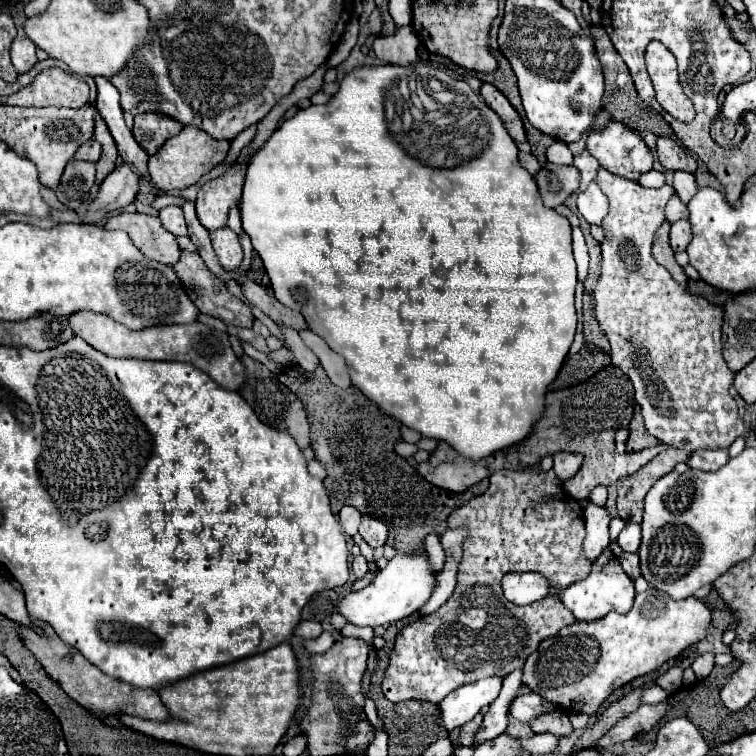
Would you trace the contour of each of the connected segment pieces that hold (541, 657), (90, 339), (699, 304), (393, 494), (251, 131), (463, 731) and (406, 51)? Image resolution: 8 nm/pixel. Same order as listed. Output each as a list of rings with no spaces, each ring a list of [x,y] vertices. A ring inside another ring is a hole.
[[[648,588],[646,592],[636,594],[634,608],[628,614],[610,612],[606,618],[594,622],[574,622],[572,626],[562,628],[556,636],[542,640],[538,650],[524,664],[524,684],[538,692],[546,702],[558,704],[564,712],[584,712],[592,716],[616,688],[658,670],[664,662],[676,658],[684,648],[700,642],[706,636],[710,622],[712,614],[700,598],[690,596],[684,600],[672,600],[656,588]]]
[[[80,310],[68,318],[76,336],[86,340],[92,348],[102,350],[112,358],[140,358],[140,360],[178,360],[196,366],[206,372],[214,382],[218,382],[226,390],[240,390],[244,386],[246,370],[238,356],[232,352],[230,340],[226,332],[212,330],[202,322],[194,324],[176,324],[176,326],[154,326],[146,330],[130,330],[118,322],[114,322],[106,314]]]
[[[604,168],[598,170],[598,184],[610,200],[610,210],[602,220],[602,270],[594,290],[594,310],[600,330],[610,340],[612,364],[630,376],[646,430],[662,444],[690,452],[700,448],[728,448],[744,432],[744,422],[738,416],[734,398],[728,394],[736,374],[722,358],[724,310],[720,306],[712,306],[702,296],[690,294],[652,258],[654,236],[664,222],[664,206],[674,194],[674,188],[670,188],[670,184],[660,188],[644,188],[638,182],[610,174]]]
[[[320,366],[314,372],[308,372],[308,378],[302,378],[302,374],[304,372],[300,368],[288,368],[278,374],[278,380],[296,392],[304,402],[312,426],[310,438],[314,456],[328,472],[324,486],[334,514],[338,514],[342,506],[354,506],[362,514],[374,516],[388,526],[390,546],[400,552],[412,552],[425,548],[424,538],[428,534],[444,534],[448,514],[488,488],[486,482],[480,482],[462,494],[450,492],[448,508],[448,492],[432,486],[414,466],[408,464],[406,458],[396,454],[394,446],[402,440],[398,420],[382,414],[360,394],[358,388],[338,388],[332,384]]]
[[[253,124],[241,132],[230,144],[230,150],[226,156],[227,162],[236,162],[241,150],[249,144],[256,134],[256,124]]]
[[[478,714],[470,724],[464,724],[460,728],[460,744],[466,744],[466,746],[472,746],[474,744],[474,736],[478,732],[478,728],[482,726],[482,714]]]
[[[410,26],[396,28],[396,32],[388,38],[378,36],[374,40],[374,54],[386,64],[406,66],[418,62],[418,36],[414,36],[414,30]]]

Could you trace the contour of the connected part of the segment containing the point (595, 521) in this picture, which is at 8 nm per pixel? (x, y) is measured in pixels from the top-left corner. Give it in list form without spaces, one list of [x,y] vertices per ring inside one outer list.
[[[590,502],[584,508],[584,522],[586,522],[586,538],[582,550],[586,558],[594,562],[610,544],[610,534],[608,534],[610,514],[604,506],[596,506]]]

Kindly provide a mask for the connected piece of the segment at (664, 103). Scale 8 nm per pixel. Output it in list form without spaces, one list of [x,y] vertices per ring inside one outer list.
[[[650,42],[646,50],[646,66],[654,82],[654,90],[660,106],[674,118],[682,122],[690,122],[694,118],[694,106],[680,88],[676,60],[672,52],[666,52],[666,46],[660,42]]]

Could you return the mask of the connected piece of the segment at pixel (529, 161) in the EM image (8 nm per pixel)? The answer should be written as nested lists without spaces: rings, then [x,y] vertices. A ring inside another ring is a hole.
[[[520,152],[520,156],[518,156],[518,160],[520,160],[520,164],[530,172],[530,174],[536,174],[538,170],[540,170],[540,164],[538,164],[538,160],[532,156],[532,154],[526,154],[526,152]]]

